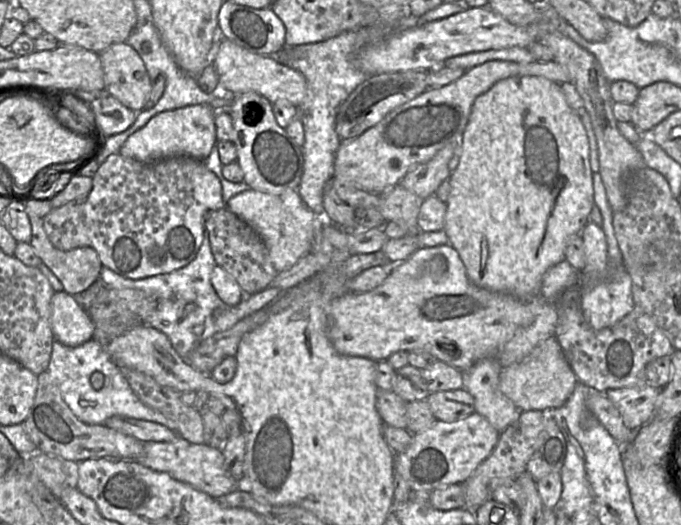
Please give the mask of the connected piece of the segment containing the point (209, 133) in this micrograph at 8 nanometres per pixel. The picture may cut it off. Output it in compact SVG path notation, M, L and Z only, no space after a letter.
M207 104L190 105L174 110L167 110L152 117L146 125L132 133L124 142L119 153L140 162L155 162L172 157L191 157L205 160L216 145L215 111Z

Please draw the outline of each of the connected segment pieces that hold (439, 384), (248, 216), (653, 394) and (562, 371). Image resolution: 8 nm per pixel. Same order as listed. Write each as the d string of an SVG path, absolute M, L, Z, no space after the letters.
M442 361L419 370L430 393L463 389L464 372Z
M250 188L230 198L226 203L226 208L247 222L261 237L269 260L278 273L290 269L312 249L316 218L318 217L304 204L296 189L287 189L281 194L271 195Z
M646 385L610 389L605 393L618 409L624 425L629 429L640 429L654 417L655 403L661 389Z
M555 338L539 343L525 358L503 368L499 378L500 391L522 411L548 412L563 406L573 394L578 380Z

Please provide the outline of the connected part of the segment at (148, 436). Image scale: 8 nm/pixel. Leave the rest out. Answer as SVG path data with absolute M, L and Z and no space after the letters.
M120 415L110 417L104 425L141 442L170 442L179 436L160 424Z

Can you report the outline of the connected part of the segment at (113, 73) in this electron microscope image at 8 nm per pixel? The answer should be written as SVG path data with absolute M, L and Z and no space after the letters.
M116 43L99 57L105 90L125 107L142 111L150 98L152 81L138 53L127 43Z

